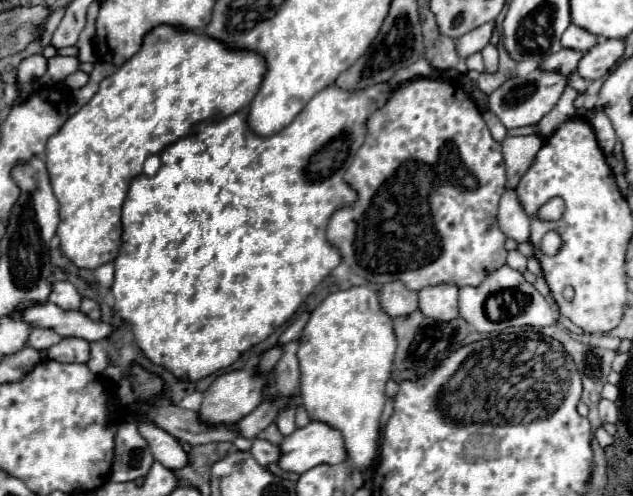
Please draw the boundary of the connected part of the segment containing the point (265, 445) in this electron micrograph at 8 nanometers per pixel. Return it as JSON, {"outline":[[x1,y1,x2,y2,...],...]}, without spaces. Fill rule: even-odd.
{"outline":[[253,439,249,453,253,455,253,459,259,465,269,465,269,463,275,463,279,459,279,447,269,443,269,441,261,441,261,439]]}

